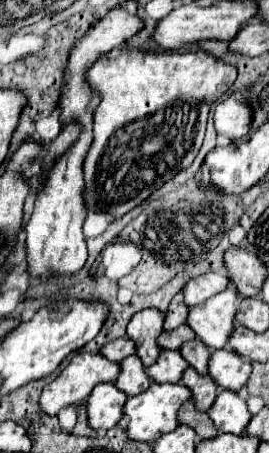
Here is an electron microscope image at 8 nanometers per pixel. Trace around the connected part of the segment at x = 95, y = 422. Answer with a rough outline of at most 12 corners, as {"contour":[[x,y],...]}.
{"contour":[[113,383],[93,387],[87,423],[107,431],[123,417],[127,395]]}

